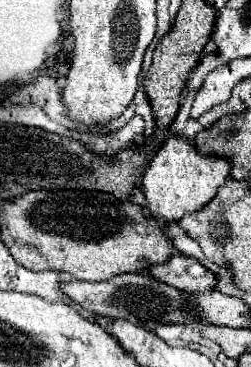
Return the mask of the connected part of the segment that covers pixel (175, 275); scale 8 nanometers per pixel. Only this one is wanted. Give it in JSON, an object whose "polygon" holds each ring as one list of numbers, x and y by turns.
{"polygon":[[172,254,164,264,152,264,148,268,154,280,164,282,182,292,202,292,214,290,216,276,208,272,196,258,186,258,180,254]]}

